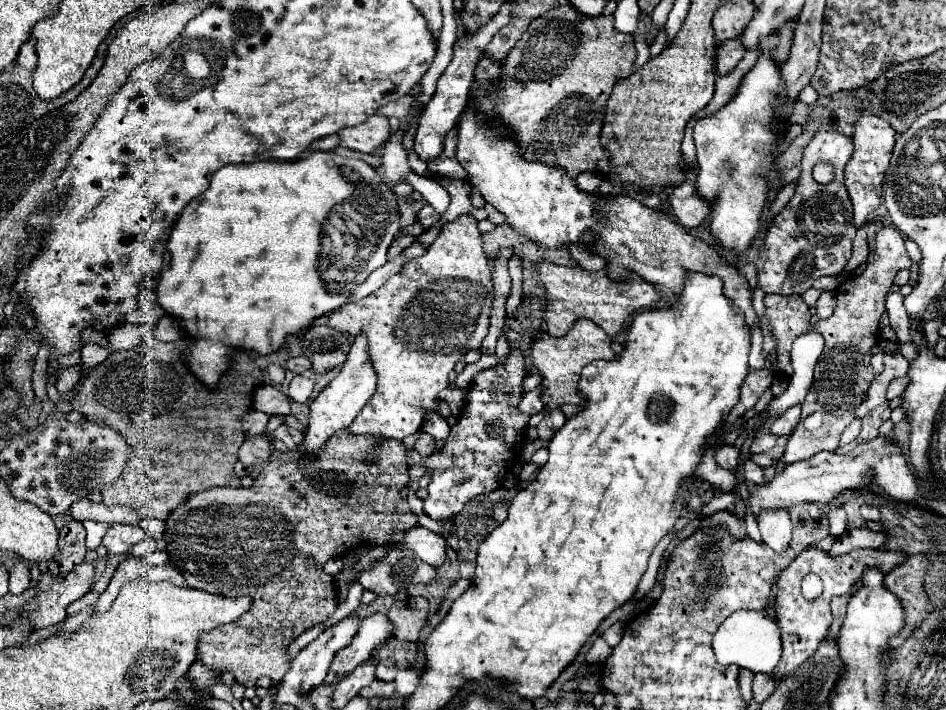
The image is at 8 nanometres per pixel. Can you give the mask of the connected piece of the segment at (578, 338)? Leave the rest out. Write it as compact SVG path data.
M588 318L576 320L576 324L570 328L570 332L564 338L554 338L548 332L538 332L532 340L530 348L530 360L534 368L542 374L540 388L544 388L544 400L546 406L564 406L564 404L580 404L582 396L578 396L576 384L580 380L580 372L586 364L594 360L614 360L612 352L612 340L606 336L606 332L596 326Z

